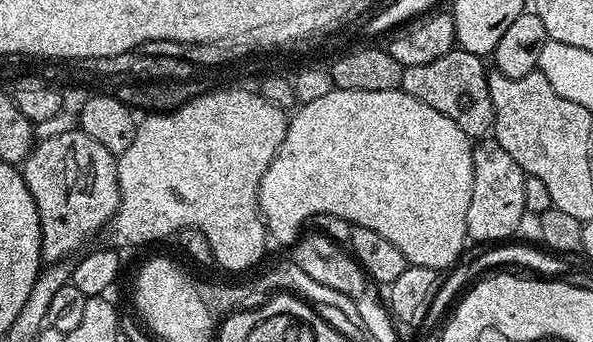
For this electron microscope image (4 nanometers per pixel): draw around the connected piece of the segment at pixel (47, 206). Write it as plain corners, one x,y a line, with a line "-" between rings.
78,130
45,138
32,147
21,171
37,206
44,261
63,262
74,257
82,244
89,243
102,228
110,225
119,209
118,169
115,155
105,150
101,142

